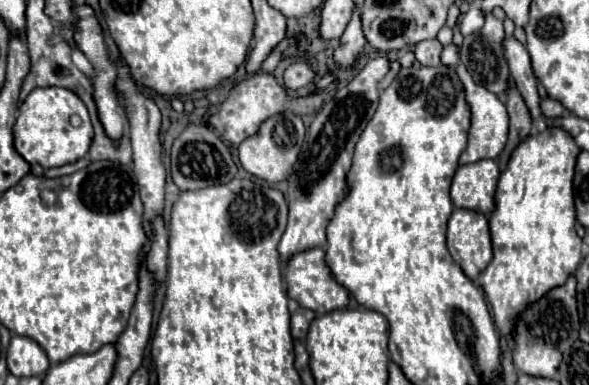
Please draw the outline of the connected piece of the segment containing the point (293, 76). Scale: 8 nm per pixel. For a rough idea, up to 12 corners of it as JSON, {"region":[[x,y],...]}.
{"region":[[305,63],[285,69],[285,85],[293,91],[309,85],[315,73]]}

